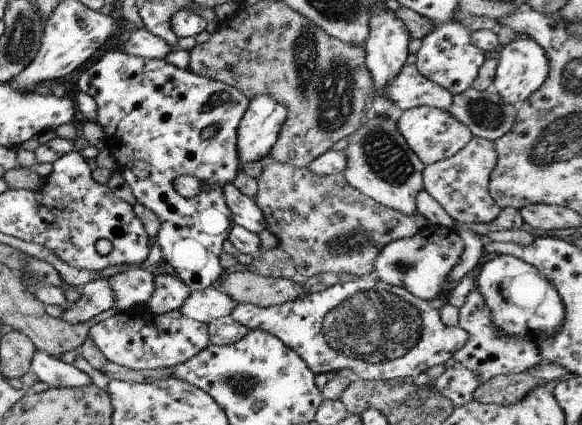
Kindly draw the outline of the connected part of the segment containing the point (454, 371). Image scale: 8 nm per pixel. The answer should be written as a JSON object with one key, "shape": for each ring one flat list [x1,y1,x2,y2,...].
{"shape":[[473,288,465,297,463,305,458,309,458,327,467,332,467,342,460,346,449,360,444,362,444,369,435,377,435,390,449,398,453,409,467,404,472,399,473,390,497,375,523,373,537,364,545,362,536,350,534,343,528,339,517,339,505,336,491,322,491,312,485,306,483,296]]}

